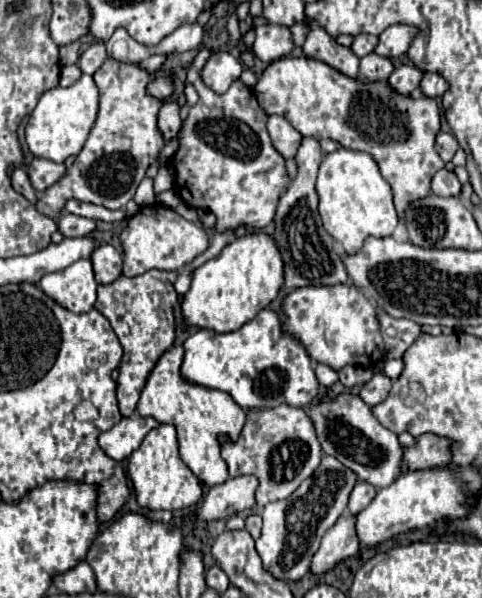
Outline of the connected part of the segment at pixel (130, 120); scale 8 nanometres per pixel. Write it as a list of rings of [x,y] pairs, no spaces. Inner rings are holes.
[[[108,58],[102,68],[96,70],[94,82],[100,90],[100,108],[90,136],[70,170],[56,184],[46,188],[34,204],[40,214],[52,220],[60,216],[60,210],[72,198],[110,210],[124,208],[126,202],[134,198],[146,168],[156,162],[158,152],[164,148],[164,138],[156,126],[162,100],[148,94],[146,86],[150,74],[144,68]]]

